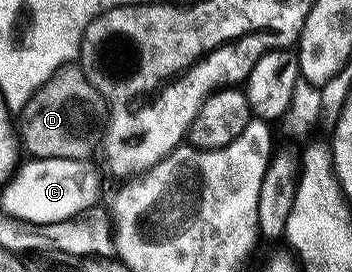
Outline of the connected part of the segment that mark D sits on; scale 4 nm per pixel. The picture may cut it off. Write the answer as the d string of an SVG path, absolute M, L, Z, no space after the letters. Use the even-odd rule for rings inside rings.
M68 65L57 68L49 81L29 97L17 119L17 134L22 150L36 159L90 160L98 147L100 150L108 123L106 99L92 85L82 67Z

